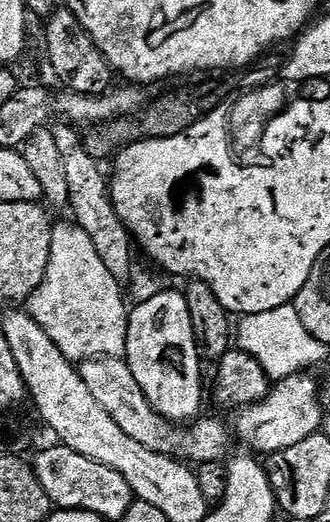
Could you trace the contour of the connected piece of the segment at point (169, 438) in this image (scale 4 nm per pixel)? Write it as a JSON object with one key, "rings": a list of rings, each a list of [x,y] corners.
{"rings":[[[97,357],[95,360],[81,361],[78,369],[86,388],[90,390],[90,396],[94,396],[94,400],[114,420],[114,424],[118,424],[118,428],[122,428],[122,432],[130,436],[130,440],[138,440],[138,444],[154,452],[175,456],[189,463],[216,462],[223,456],[224,449],[228,446],[228,434],[222,423],[201,417],[189,425],[193,425],[189,430],[180,430],[184,428],[169,422],[152,409],[152,405],[137,388],[127,361],[119,357]]]}

